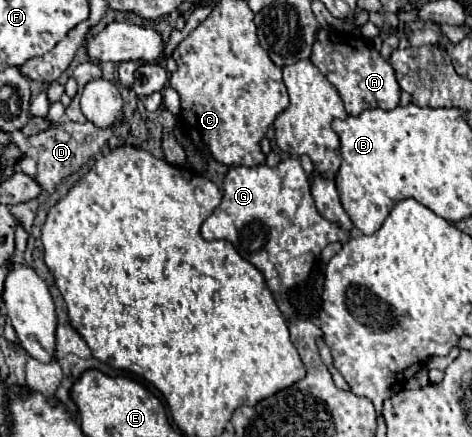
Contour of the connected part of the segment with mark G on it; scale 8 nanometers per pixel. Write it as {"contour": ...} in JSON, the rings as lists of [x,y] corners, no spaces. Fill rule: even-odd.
{"contour":[[[283,159],[279,165],[269,167],[269,165],[257,165],[257,167],[231,167],[223,181],[223,201],[221,205],[205,219],[201,227],[201,235],[207,241],[213,239],[225,239],[233,243],[237,253],[253,263],[263,275],[273,293],[285,293],[293,285],[303,283],[319,253],[325,249],[325,245],[333,241],[347,243],[349,233],[343,231],[337,223],[331,223],[319,215],[315,209],[313,197],[311,197],[311,185],[307,181],[307,175],[299,163],[299,159]]]}

